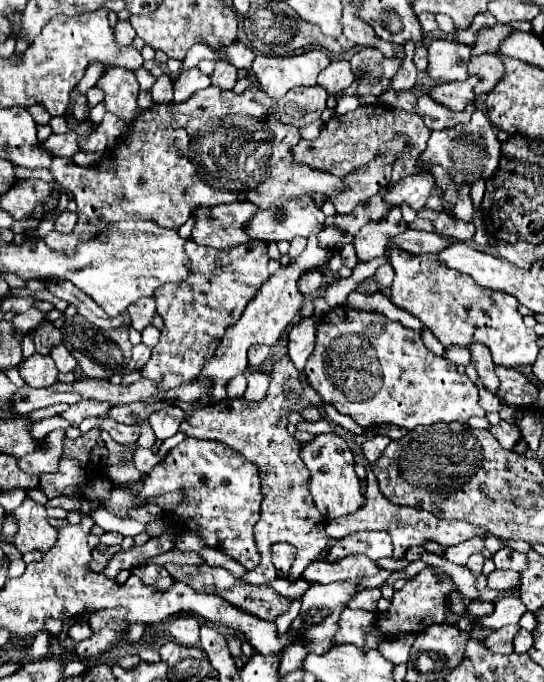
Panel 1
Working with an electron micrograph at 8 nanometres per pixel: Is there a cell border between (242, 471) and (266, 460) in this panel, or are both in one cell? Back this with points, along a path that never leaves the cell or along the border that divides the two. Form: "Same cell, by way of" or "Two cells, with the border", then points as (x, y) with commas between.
Two cells, with the border (199, 439), (222, 442), (225, 446), (242, 454), (249, 462), (258, 466), (264, 500), (261, 506), (259, 521), (255, 525)

